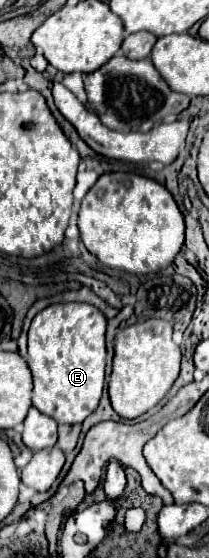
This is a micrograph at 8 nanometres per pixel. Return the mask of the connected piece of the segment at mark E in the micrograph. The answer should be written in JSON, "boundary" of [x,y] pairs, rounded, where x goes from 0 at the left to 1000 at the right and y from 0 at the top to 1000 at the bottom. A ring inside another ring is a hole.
{"boundary":[[[268,543],[201,554],[134,593],[134,658],[163,679],[153,726],[211,744],[239,744],[278,758],[392,758],[488,711],[507,676],[507,565],[431,543]]]}

